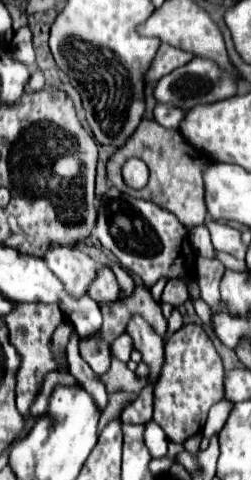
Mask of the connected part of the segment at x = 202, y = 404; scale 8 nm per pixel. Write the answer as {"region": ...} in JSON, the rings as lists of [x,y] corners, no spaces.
{"region":[[[183,325],[165,341],[165,363],[153,391],[153,421],[161,425],[169,441],[185,443],[185,439],[201,433],[211,405],[223,399],[223,365],[211,339],[200,325]]]}

